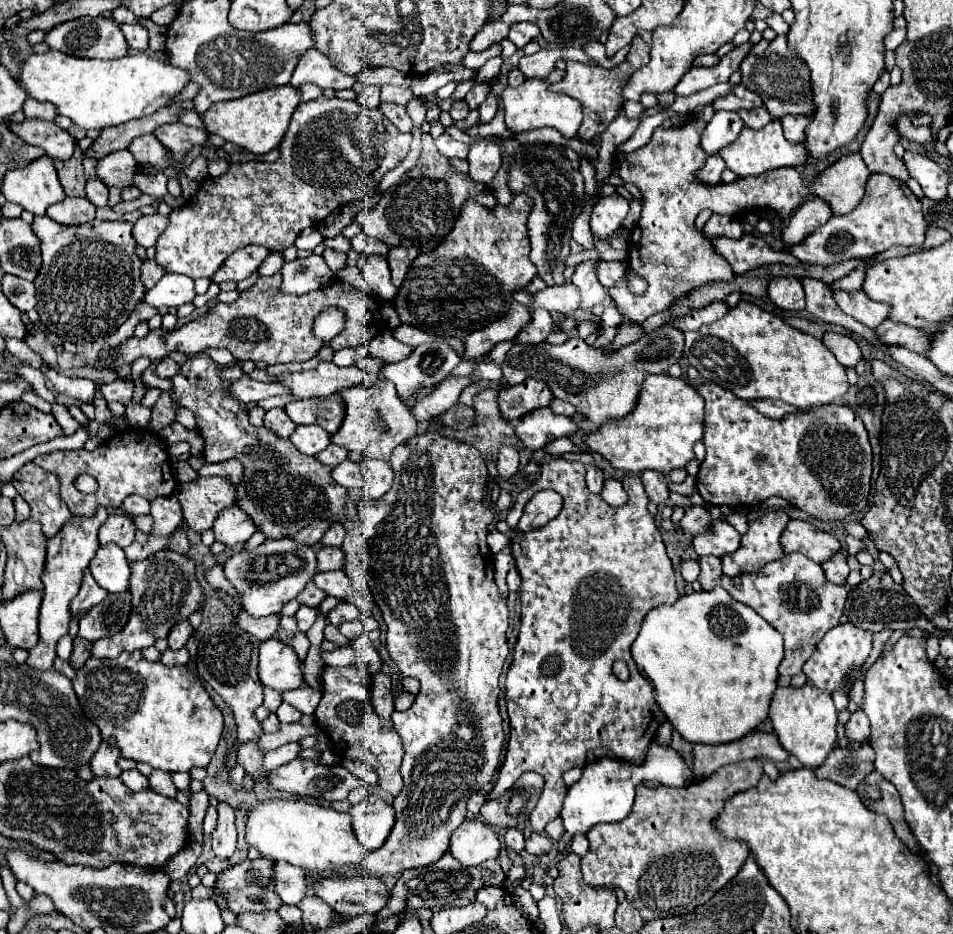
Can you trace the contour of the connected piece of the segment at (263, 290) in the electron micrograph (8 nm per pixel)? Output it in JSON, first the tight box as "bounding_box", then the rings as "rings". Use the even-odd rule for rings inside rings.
{"bounding_box":[108,274,372,368],"rings":[[[272,274],[272,276],[262,276],[258,282],[244,290],[236,302],[232,304],[222,304],[218,302],[212,306],[204,316],[196,320],[196,328],[174,328],[174,330],[150,330],[144,338],[128,338],[124,344],[112,348],[110,364],[108,368],[120,368],[120,366],[130,366],[138,358],[148,358],[150,362],[154,360],[164,360],[172,352],[182,352],[186,356],[194,356],[198,352],[204,352],[208,348],[226,348],[234,354],[238,362],[244,360],[262,360],[266,364],[280,364],[280,362],[304,362],[316,356],[316,352],[326,344],[324,340],[316,338],[312,332],[314,320],[318,318],[320,312],[324,312],[330,306],[336,306],[344,312],[346,316],[346,326],[344,330],[334,336],[328,344],[334,350],[340,348],[352,348],[360,344],[368,344],[372,338],[370,332],[370,300],[354,290],[352,286],[336,280],[326,288],[312,290],[308,294],[286,294],[280,290],[282,286],[282,274]]]}

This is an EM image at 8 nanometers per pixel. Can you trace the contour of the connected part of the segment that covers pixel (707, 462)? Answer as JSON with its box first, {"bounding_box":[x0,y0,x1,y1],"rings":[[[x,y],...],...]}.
{"bounding_box":[696,382,872,522],"rings":[[[704,382],[696,390],[706,402],[706,458],[700,464],[700,472],[696,476],[696,488],[706,504],[728,506],[738,510],[770,496],[782,496],[790,500],[796,508],[820,518],[822,522],[844,520],[850,514],[866,510],[870,494],[872,450],[862,420],[848,406],[824,404],[812,410],[798,410],[796,416],[786,416],[784,420],[772,420],[756,412],[748,402],[740,400],[738,396],[732,396],[732,392],[726,392],[718,384]]]}

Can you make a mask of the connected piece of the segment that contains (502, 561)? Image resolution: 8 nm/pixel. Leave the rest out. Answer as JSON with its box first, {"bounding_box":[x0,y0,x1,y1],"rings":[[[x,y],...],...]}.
{"bounding_box":[494,548,514,594],"rings":[[[504,548],[502,552],[498,552],[498,554],[494,556],[494,560],[496,560],[494,580],[496,580],[498,588],[500,588],[500,592],[502,592],[502,594],[508,594],[506,574],[508,574],[508,570],[512,570],[512,568],[514,568],[514,558],[512,558],[512,554],[510,554],[510,548]]]}

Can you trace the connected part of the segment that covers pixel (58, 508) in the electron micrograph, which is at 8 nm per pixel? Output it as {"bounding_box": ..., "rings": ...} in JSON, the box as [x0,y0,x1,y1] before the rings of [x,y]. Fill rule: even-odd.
{"bounding_box":[12,462,72,536],"rings":[[[30,462],[14,474],[12,484],[18,490],[18,494],[30,504],[30,518],[42,524],[44,536],[56,536],[72,516],[72,512],[60,498],[58,476],[52,472],[44,472],[44,468]]]}

